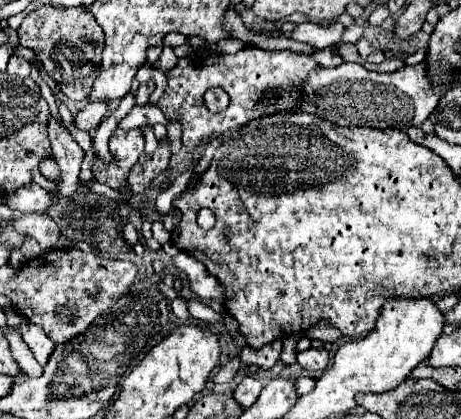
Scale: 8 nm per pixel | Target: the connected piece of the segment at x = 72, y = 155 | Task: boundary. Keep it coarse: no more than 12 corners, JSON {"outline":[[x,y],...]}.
{"outline":[[50,118],[50,142],[60,180],[46,180],[38,169],[33,182],[60,196],[80,190],[84,150],[72,134]]}

